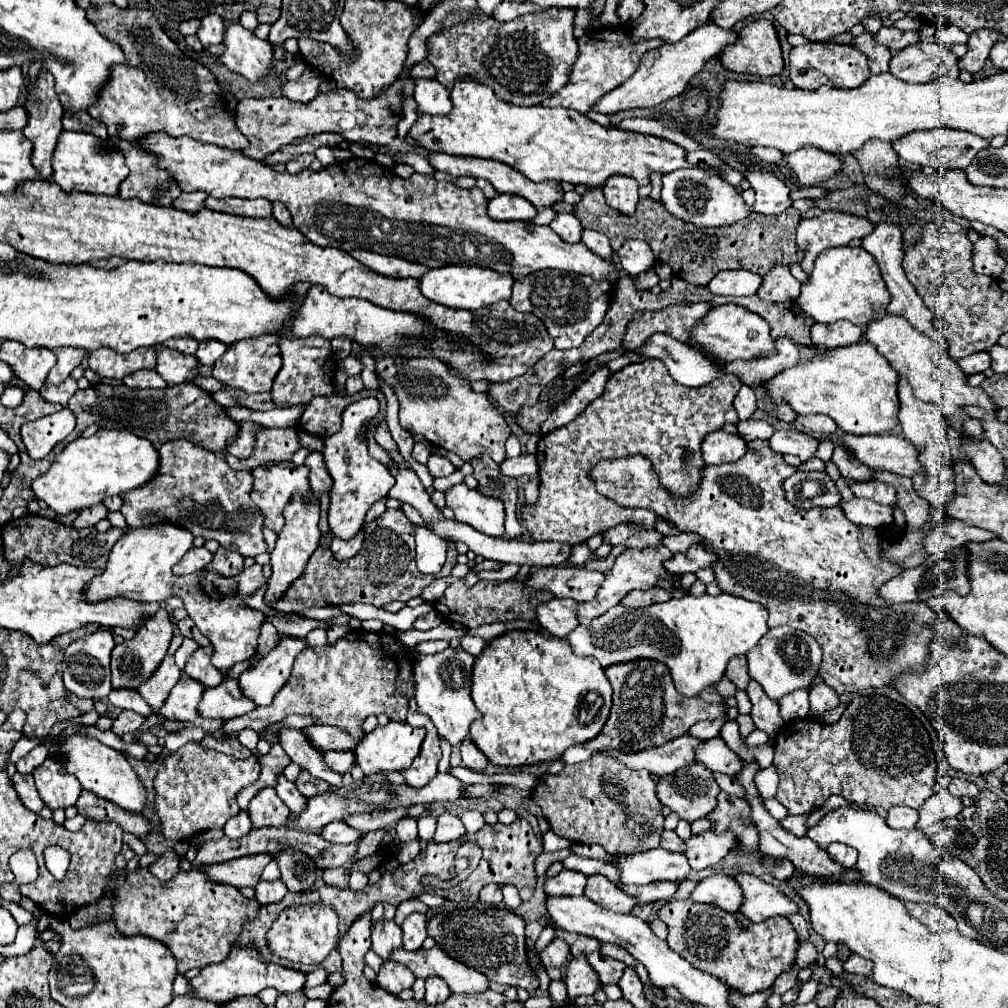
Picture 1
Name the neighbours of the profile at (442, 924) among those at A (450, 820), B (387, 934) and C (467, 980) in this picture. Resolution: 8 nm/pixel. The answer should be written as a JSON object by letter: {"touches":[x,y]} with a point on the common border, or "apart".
{"A":"apart","B":"apart","C":{"touches":[463,963]}}

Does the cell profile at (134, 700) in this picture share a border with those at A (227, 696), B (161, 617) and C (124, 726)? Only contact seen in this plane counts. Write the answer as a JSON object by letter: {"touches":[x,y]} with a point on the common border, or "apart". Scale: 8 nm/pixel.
{"A":"apart","B":{"touches":[125,687]},"C":{"touches":[135,711]}}

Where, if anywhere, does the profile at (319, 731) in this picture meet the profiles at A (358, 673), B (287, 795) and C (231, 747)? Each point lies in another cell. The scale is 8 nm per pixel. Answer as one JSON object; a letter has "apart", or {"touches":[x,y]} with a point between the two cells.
{"A":{"touches":[339,728]},"B":"apart","C":"apart"}

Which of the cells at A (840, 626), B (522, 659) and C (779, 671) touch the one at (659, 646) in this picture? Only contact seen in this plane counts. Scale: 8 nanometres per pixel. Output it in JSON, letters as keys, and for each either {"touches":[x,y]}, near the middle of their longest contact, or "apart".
{"A":{"touches":[754,601]},"B":{"touches":[583,655]},"C":{"touches":[758,642]}}

